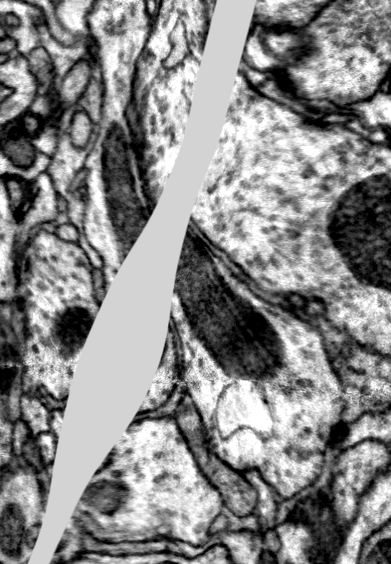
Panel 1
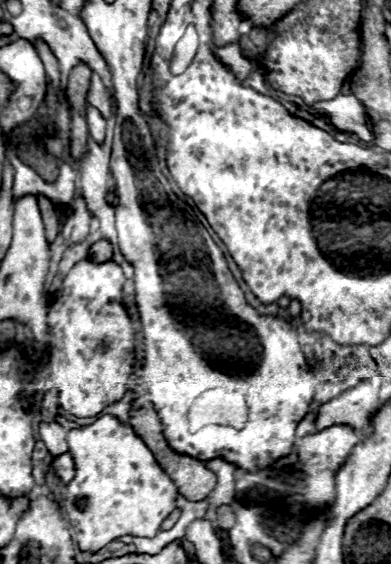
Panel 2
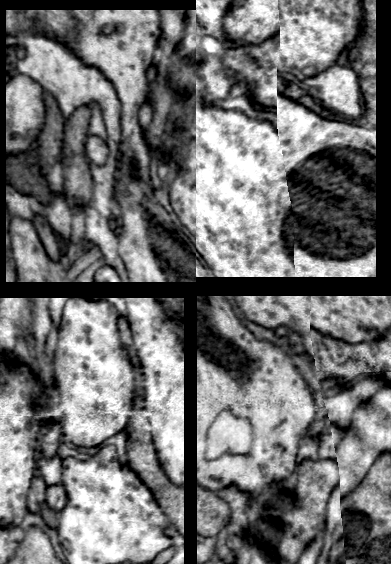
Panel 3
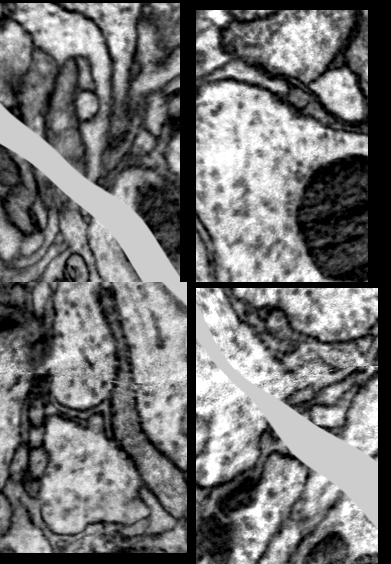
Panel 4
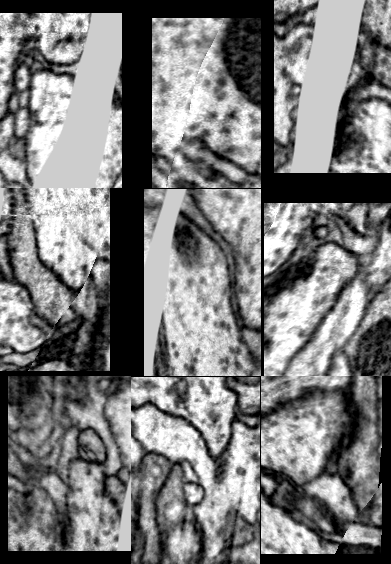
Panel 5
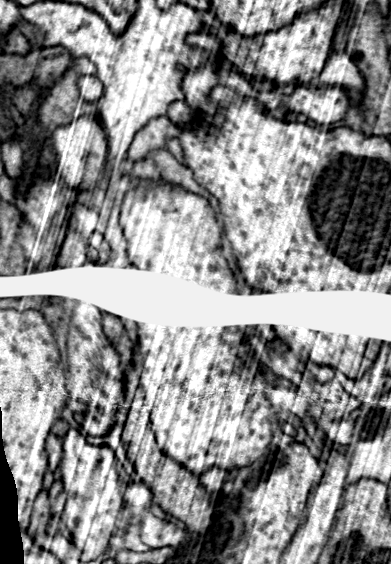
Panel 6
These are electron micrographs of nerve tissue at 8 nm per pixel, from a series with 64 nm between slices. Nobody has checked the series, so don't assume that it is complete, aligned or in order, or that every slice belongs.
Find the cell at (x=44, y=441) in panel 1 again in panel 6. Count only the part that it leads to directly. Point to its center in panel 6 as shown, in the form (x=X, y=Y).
(x=58, y=496)

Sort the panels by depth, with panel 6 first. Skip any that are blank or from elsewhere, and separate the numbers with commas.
6, 5, 4, 3, 2, 1

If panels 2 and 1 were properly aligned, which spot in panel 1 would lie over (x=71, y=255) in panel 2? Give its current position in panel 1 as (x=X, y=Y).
(x=33, y=227)

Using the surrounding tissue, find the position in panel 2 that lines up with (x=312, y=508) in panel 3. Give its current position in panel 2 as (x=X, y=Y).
(x=318, y=480)

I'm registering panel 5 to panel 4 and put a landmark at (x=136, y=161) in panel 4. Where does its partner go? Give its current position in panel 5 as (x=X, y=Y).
(x=239, y=545)

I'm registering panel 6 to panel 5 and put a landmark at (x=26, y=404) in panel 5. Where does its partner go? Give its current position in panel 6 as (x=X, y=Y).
(x=39, y=204)

